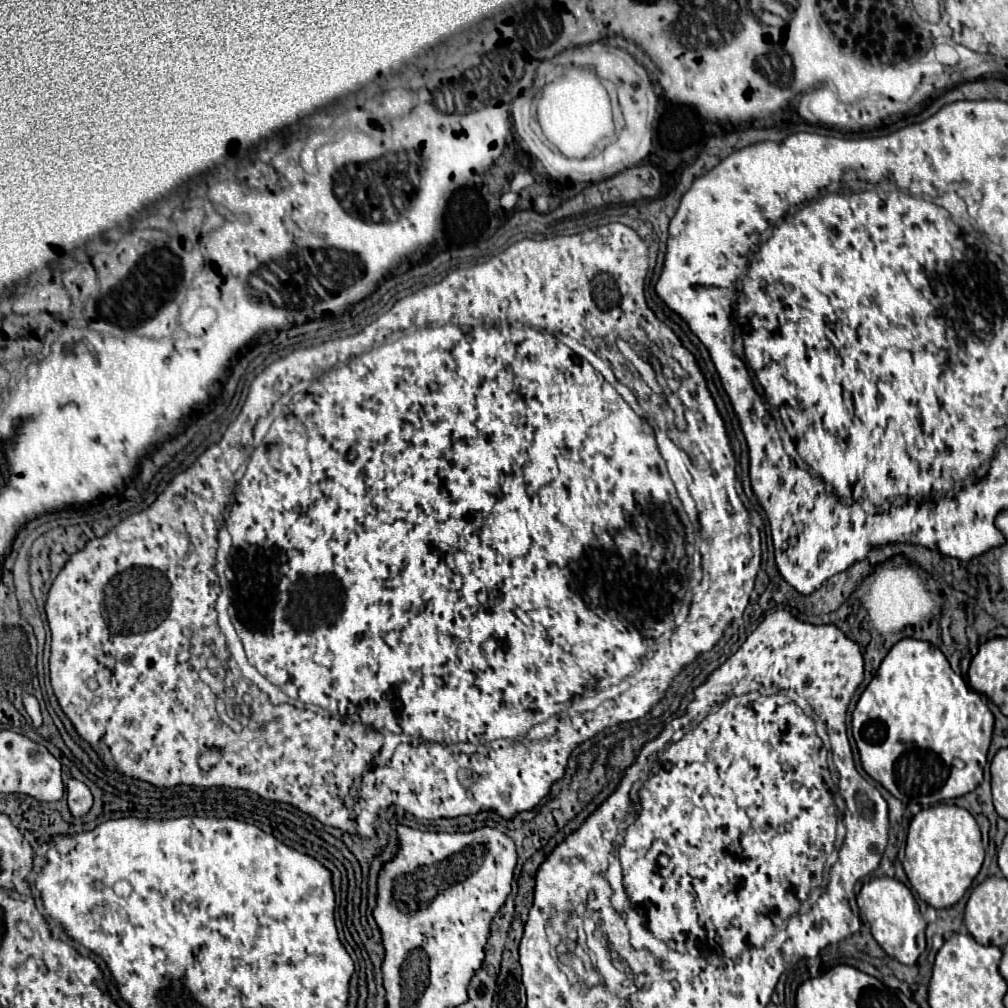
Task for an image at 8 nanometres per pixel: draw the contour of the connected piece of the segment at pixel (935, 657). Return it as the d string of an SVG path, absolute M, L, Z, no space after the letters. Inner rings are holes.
M904 638L892 646L852 714L852 736L866 774L880 782L894 798L904 804L914 800L922 808L964 796L983 781L982 770L988 764L993 730L994 716L982 695L970 689L962 676L950 668L950 662L936 646L916 638ZM958 760L964 766L956 766Z

